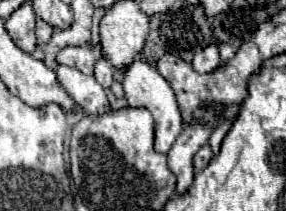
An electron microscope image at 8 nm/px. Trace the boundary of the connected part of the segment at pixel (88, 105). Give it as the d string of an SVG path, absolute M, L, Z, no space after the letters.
M68 65L56 67L58 83L64 87L64 91L74 99L76 105L80 105L86 113L98 115L106 113L108 109L108 97L106 91L100 87L100 83L92 75L84 75Z

